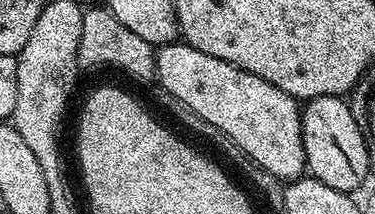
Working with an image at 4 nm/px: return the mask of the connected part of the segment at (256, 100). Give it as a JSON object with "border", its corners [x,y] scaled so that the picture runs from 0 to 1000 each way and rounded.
{"border":[[[493,196],[429,210],[411,271],[411,327],[419,388],[432,388],[432,411],[448,444],[467,449],[544,575],[595,617],[688,794],[725,813],[755,850],[792,841],[819,799],[805,640],[805,505],[797,472],[757,439],[757,421],[725,402],[725,383],[704,383],[704,364],[683,364],[683,346],[661,346],[661,327],[640,327],[605,280],[565,271],[565,252],[544,252],[544,234],[523,234]]]}

